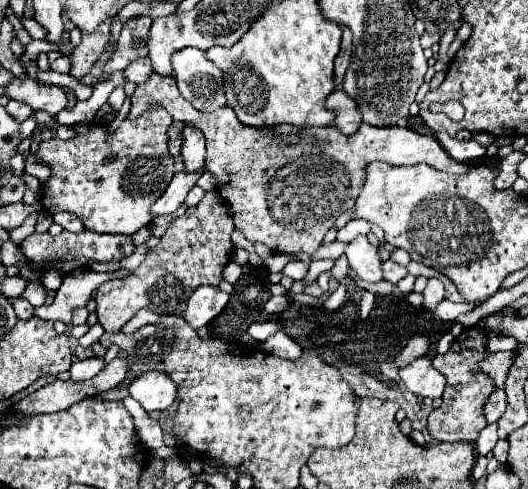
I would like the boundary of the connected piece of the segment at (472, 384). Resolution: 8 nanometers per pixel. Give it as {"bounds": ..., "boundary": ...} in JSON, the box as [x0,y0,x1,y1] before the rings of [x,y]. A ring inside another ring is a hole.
{"bounds":[427,328,495,442],"boundary":[[[465,328],[465,332],[453,342],[453,346],[447,354],[433,356],[433,368],[445,376],[446,385],[441,408],[437,408],[429,414],[427,430],[429,430],[431,438],[449,440],[449,442],[457,442],[457,440],[475,442],[479,432],[487,426],[485,416],[481,412],[481,404],[485,404],[485,396],[489,396],[489,392],[493,392],[495,386],[489,376],[477,374],[477,362],[487,356],[485,340],[487,340],[485,330]]]}

